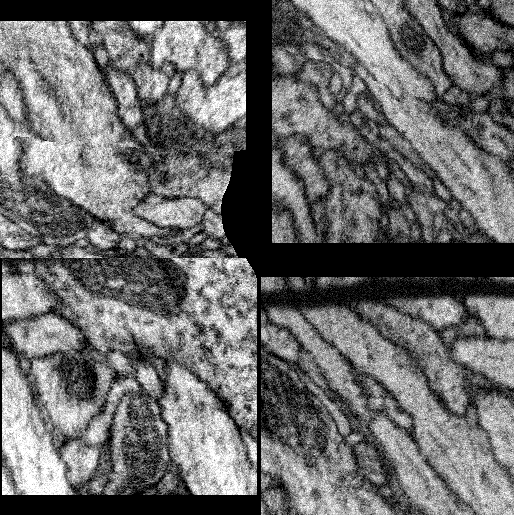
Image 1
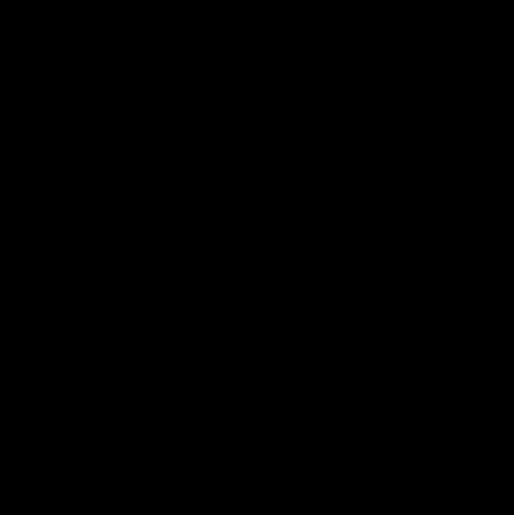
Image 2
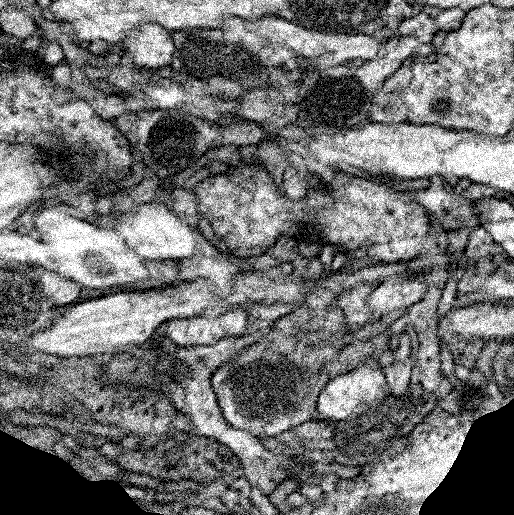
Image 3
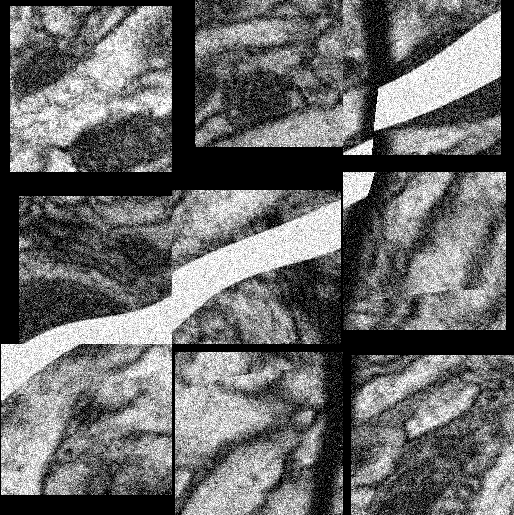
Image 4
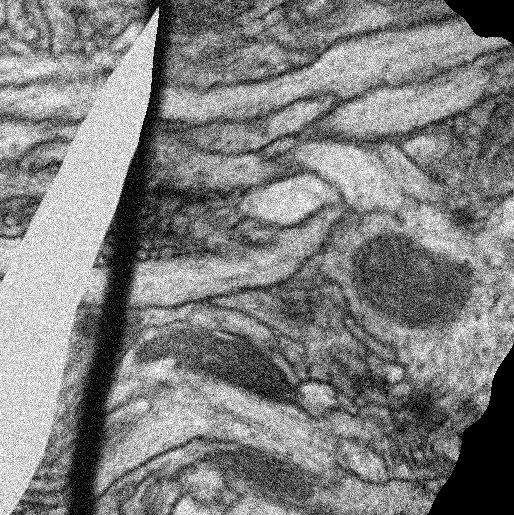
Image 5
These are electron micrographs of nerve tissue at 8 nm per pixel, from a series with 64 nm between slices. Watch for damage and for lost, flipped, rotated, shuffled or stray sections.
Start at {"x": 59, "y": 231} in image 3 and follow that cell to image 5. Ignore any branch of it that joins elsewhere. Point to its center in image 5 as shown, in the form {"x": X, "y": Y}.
{"x": 365, "y": 177}

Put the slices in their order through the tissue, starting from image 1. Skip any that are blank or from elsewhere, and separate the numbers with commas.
1, 5, 4, 3

